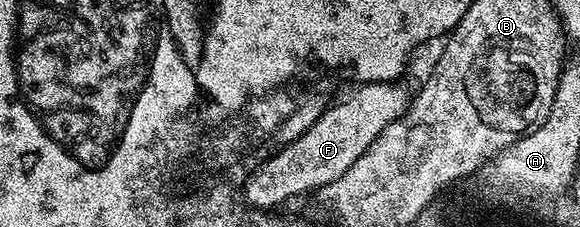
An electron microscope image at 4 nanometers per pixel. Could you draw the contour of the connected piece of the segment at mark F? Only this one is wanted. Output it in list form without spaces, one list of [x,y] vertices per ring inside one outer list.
[[[393,81],[391,83],[366,83],[355,88],[349,99],[344,99],[341,103],[336,103],[333,107],[325,106],[321,110],[320,116],[315,119],[310,126],[288,146],[280,148],[271,157],[264,160],[255,171],[248,177],[248,182],[244,185],[242,192],[245,200],[251,207],[261,209],[276,209],[279,203],[284,203],[287,199],[292,199],[295,195],[300,195],[303,191],[315,193],[320,187],[324,187],[330,181],[342,177],[358,157],[369,147],[373,141],[396,119],[399,119],[410,104],[410,91],[403,87],[403,82]]]

